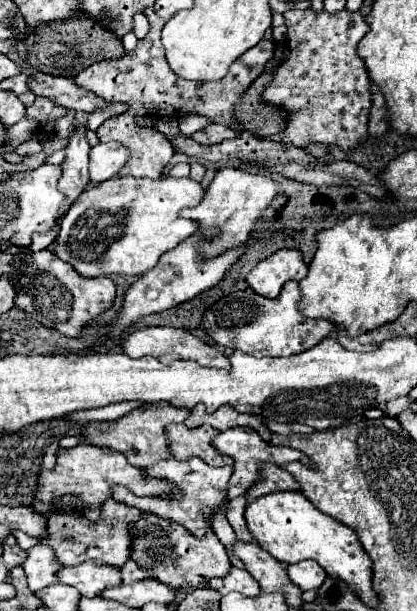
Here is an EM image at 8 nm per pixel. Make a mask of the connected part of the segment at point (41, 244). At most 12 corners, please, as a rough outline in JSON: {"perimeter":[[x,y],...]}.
{"perimeter":[[59,224],[53,232],[31,236],[29,252],[45,250],[59,234]]}

